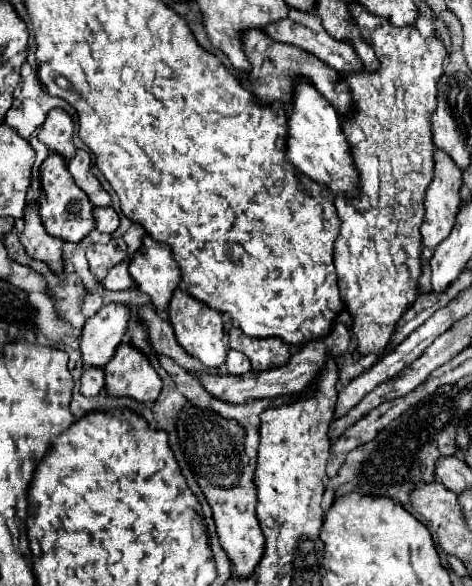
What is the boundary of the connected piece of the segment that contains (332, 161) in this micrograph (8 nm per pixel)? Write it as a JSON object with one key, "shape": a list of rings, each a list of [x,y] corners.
{"shape":[[[297,77],[293,85],[291,109],[287,115],[287,153],[285,161],[299,173],[329,185],[335,193],[355,195],[357,193],[357,173],[349,155],[347,139],[339,125],[339,115],[335,107],[305,79]]]}

